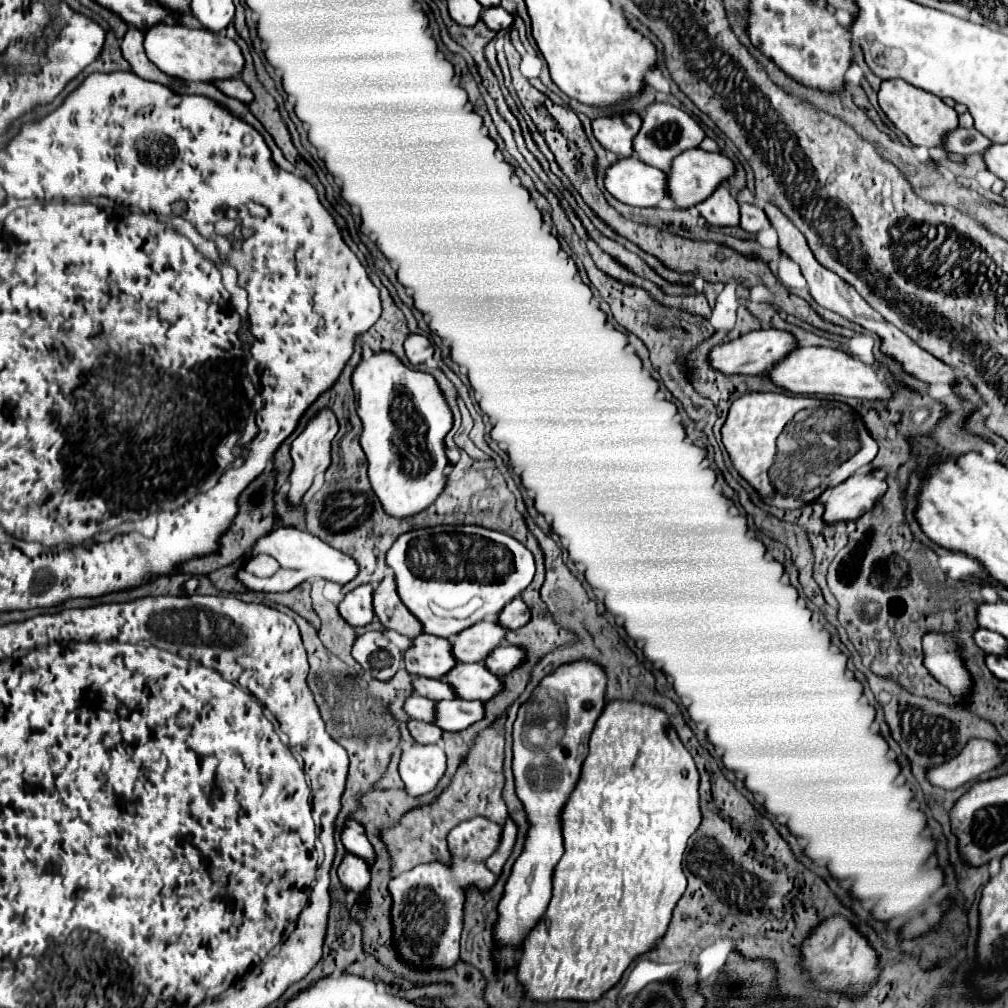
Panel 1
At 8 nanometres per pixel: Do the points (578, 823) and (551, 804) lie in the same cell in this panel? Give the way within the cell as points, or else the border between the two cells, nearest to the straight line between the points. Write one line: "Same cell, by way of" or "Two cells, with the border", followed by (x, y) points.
Two cells, with the border (551, 898), (553, 872), (564, 856), (561, 814), (569, 796), (573, 793), (574, 787), (579, 783), (583, 762), (587, 756)

